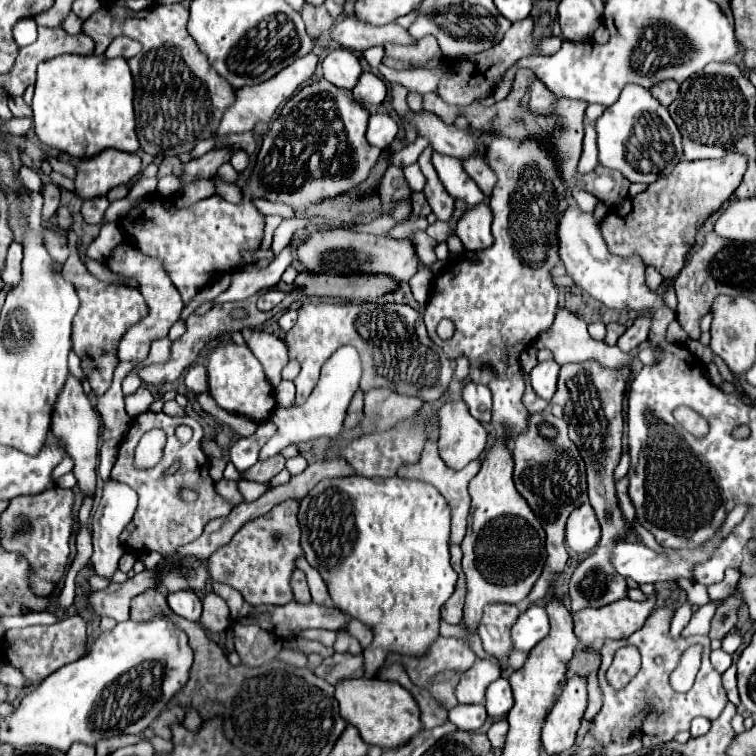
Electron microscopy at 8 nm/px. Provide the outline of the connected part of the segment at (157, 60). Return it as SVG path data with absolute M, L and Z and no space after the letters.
M181 3L155 5L141 11L127 11L123 19L111 15L111 7L101 9L83 23L83 33L95 41L95 53L105 53L113 37L125 35L143 45L143 51L129 59L129 67L135 79L135 117L137 117L137 137L141 149L151 157L171 157L193 151L197 141L213 137L221 123L223 113L235 103L235 89L209 65L207 55L203 55L195 39L187 31L189 9Z

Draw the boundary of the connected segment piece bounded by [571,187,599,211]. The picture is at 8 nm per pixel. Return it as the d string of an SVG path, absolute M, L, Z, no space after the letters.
M575 187L575 189L571 189L571 193L573 193L575 201L579 203L579 207L581 207L583 211L593 211L593 209L595 209L595 205L599 203L595 195L591 195L591 193L583 191L583 189L577 189L577 187Z

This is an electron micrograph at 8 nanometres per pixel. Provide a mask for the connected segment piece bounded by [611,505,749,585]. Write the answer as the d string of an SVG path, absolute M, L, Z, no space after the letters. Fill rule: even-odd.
M737 505L727 519L723 521L723 527L719 529L719 535L715 535L715 539L711 543L707 543L707 547L699 547L699 551L695 551L695 555L683 555L683 551L671 551L665 549L665 553L655 553L653 549L645 547L643 543L617 543L611 551L611 563L615 567L615 571L623 577L631 577L637 583L659 583L659 581L677 581L677 579L691 579L691 563L703 563L703 559L707 559L707 555L711 555L711 551L715 551L715 547L733 531L733 527L743 521L743 517L747 515L749 507L747 505Z

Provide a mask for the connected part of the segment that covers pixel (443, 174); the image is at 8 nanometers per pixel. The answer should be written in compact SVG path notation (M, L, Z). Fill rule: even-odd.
M433 153L433 165L439 173L439 179L447 193L453 199L463 199L469 207L481 203L485 197L481 189L475 185L475 181L463 171L463 165L459 159L451 159L447 155Z

